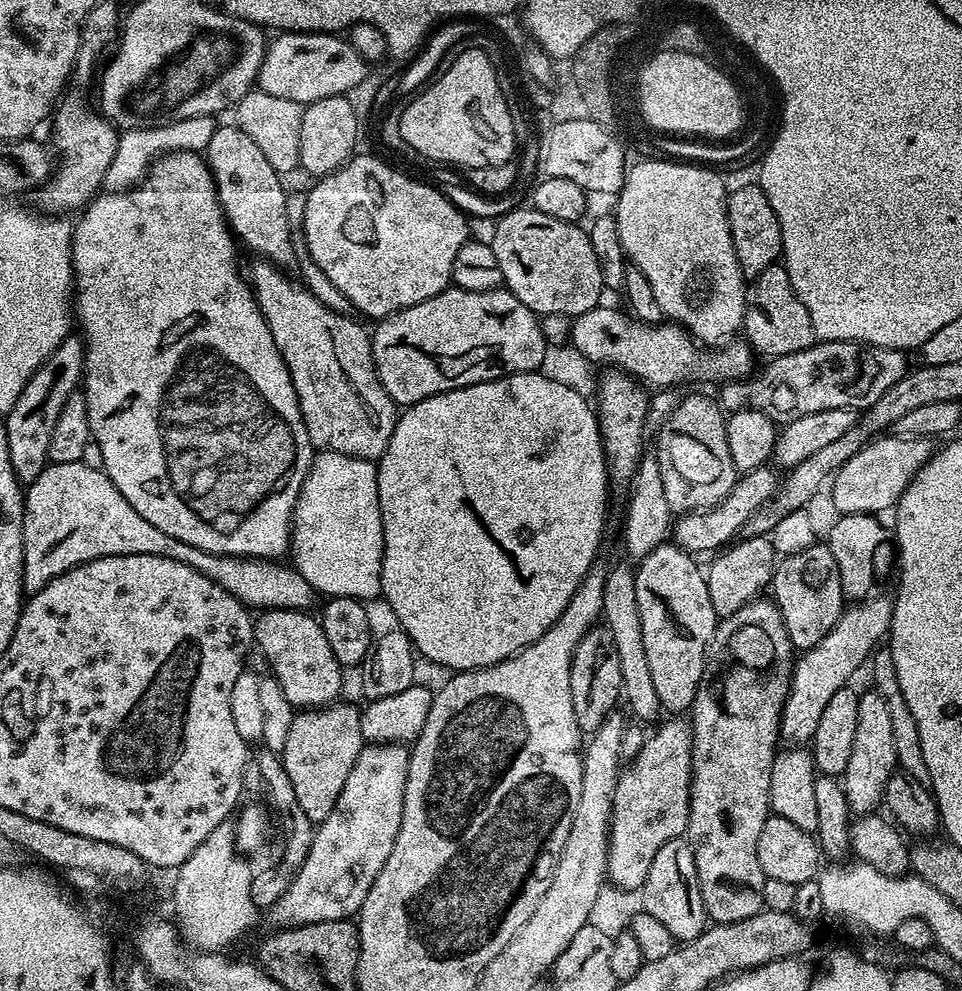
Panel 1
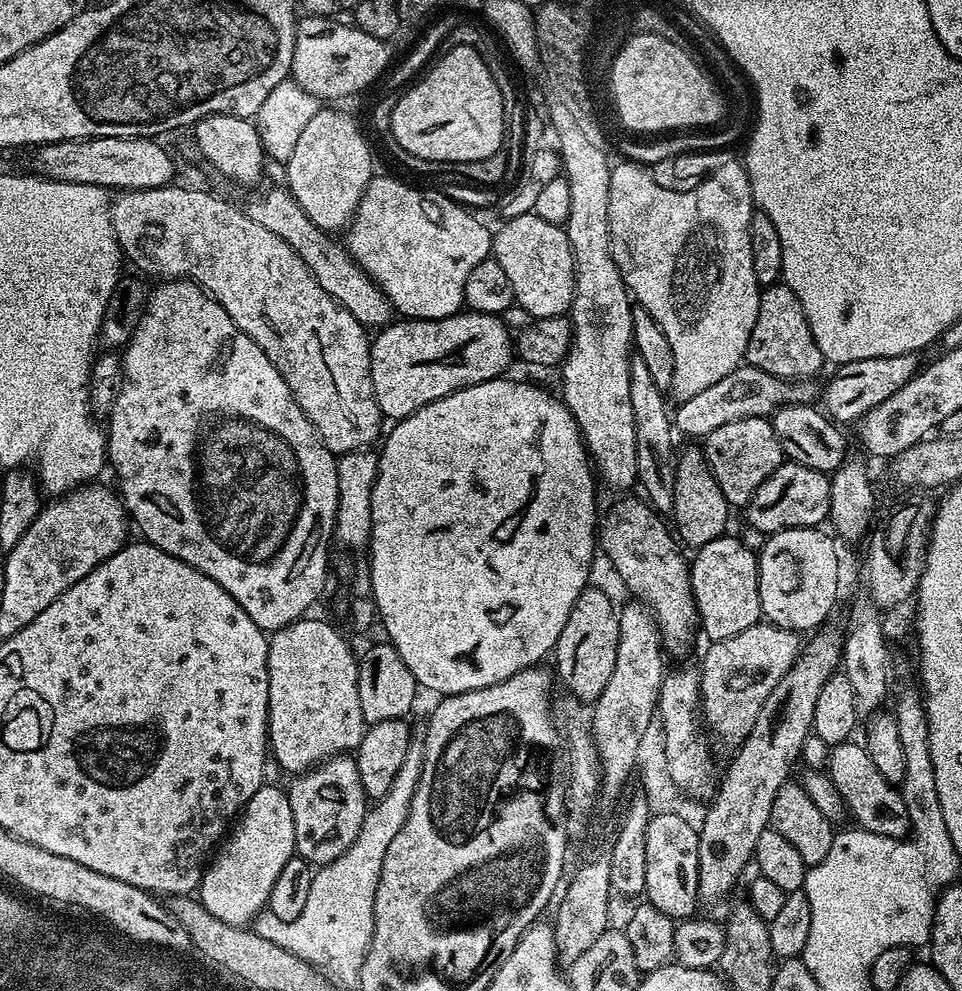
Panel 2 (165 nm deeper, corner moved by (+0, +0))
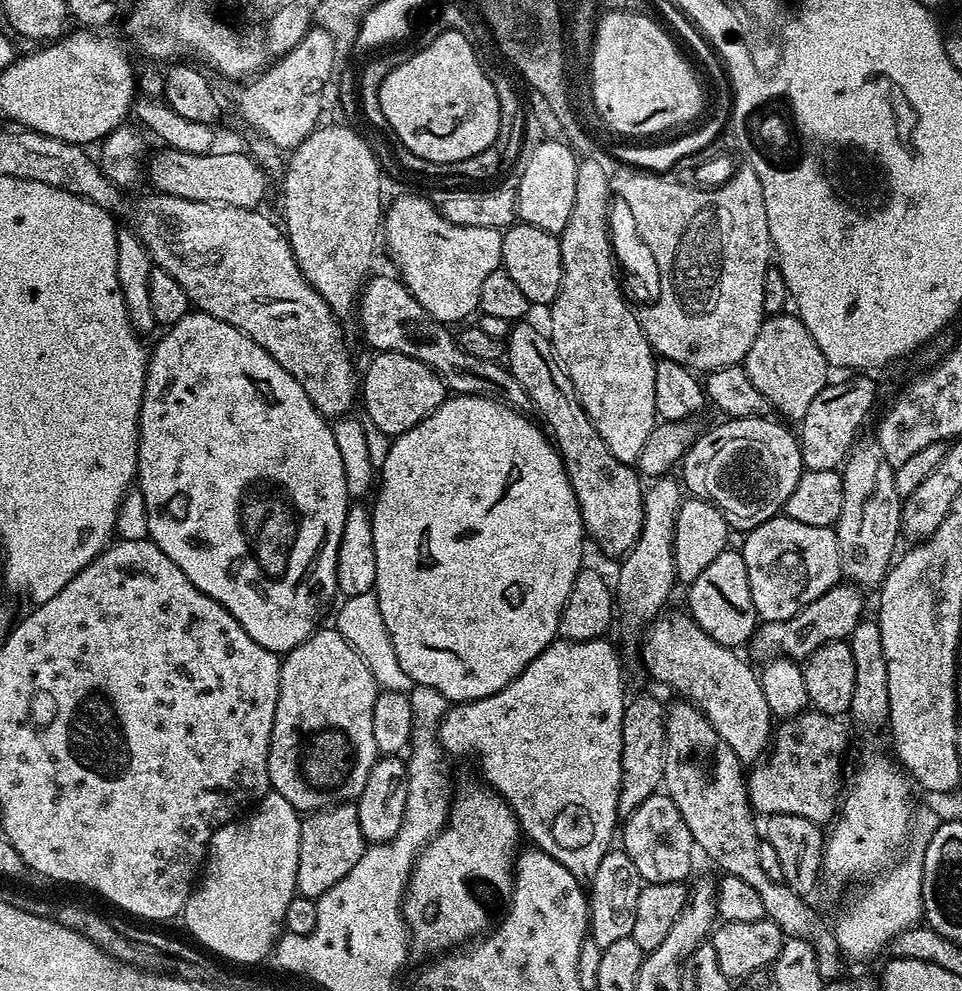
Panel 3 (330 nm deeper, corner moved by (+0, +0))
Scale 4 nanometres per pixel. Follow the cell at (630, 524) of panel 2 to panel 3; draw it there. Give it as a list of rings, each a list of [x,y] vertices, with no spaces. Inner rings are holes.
[[[528,323],[511,325],[506,337],[506,367],[518,382],[522,382],[522,390],[526,390],[532,408],[537,412],[535,415],[550,433],[556,451],[564,460],[564,469],[576,495],[587,535],[596,539],[597,546],[606,555],[623,557],[634,546],[636,536],[642,530],[645,485],[637,469],[618,462],[618,458],[610,454],[610,446],[602,442],[602,434],[594,430],[594,422],[590,422],[586,410],[582,410],[582,402],[578,402],[578,394],[560,365],[547,331]]]

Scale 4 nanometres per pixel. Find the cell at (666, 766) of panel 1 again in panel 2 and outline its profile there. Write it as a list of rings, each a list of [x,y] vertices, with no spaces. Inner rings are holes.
[[[761,622],[750,626],[750,630],[742,630],[742,634],[734,634],[734,638],[713,640],[707,645],[704,661],[698,664],[700,674],[700,707],[702,720],[708,728],[724,744],[729,744],[732,750],[739,748],[750,734],[770,690],[782,682],[782,678],[790,669],[793,662],[800,657],[802,651],[801,633],[793,632],[790,628],[780,628],[777,624]]]

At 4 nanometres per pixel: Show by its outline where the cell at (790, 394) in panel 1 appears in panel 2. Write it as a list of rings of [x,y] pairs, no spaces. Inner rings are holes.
[[[741,366],[726,374],[722,382],[714,382],[714,386],[694,394],[694,398],[679,401],[674,412],[674,428],[684,436],[708,436],[718,426],[726,426],[726,422],[738,422],[742,418],[755,416],[771,417],[784,404],[812,404],[817,399],[818,388],[812,385],[811,379],[783,380],[777,376],[766,374],[751,366]]]

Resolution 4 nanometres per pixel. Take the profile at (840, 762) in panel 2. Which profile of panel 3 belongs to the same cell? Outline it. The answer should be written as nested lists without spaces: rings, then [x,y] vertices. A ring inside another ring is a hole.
[[[805,710],[785,719],[780,724],[781,728],[779,725],[775,729],[766,759],[757,763],[746,776],[748,800],[761,817],[798,814],[798,818],[810,818],[824,826],[837,815],[838,801],[842,796],[840,767],[844,764],[844,751],[848,748],[844,722],[824,712]]]

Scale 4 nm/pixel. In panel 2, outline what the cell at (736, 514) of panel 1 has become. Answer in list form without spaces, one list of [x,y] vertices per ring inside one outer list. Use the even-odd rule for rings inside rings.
[[[785,462],[754,490],[750,502],[743,509],[744,516],[752,528],[763,534],[781,532],[787,528],[814,528],[828,520],[830,510],[831,479],[818,470],[810,470],[810,466]]]

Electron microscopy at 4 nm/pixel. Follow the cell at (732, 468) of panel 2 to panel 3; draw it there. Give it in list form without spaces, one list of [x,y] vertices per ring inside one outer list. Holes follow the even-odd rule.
[[[751,416],[737,420],[725,419],[723,421],[725,424],[714,425],[709,432],[701,431],[679,465],[678,472],[681,472],[679,475],[682,477],[683,487],[687,491],[689,488],[692,491],[689,493],[693,497],[703,497],[716,505],[726,518],[729,529],[751,530],[762,526],[762,522],[781,515],[784,503],[790,498],[790,494],[794,494],[794,486],[798,486],[800,477],[806,471],[797,433],[793,429],[791,432],[787,428],[789,427],[787,423],[772,419],[768,416]]]

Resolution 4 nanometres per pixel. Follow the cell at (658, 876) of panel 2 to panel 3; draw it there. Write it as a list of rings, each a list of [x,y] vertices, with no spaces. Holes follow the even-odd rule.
[[[667,794],[646,798],[646,802],[642,802],[642,806],[638,806],[638,810],[634,810],[634,814],[623,821],[622,836],[623,832],[622,851],[630,858],[630,862],[634,862],[641,881],[657,884],[689,879],[688,871],[692,868],[694,853],[692,835],[682,814],[678,814],[678,806],[674,806]]]

